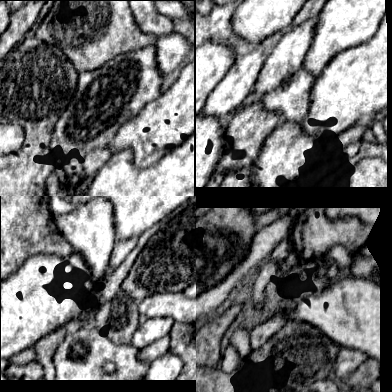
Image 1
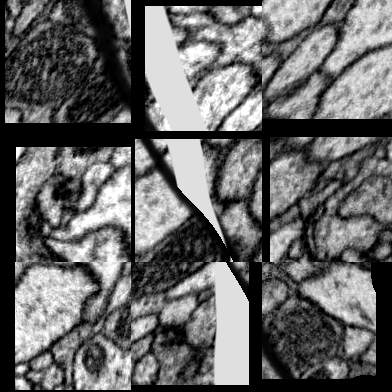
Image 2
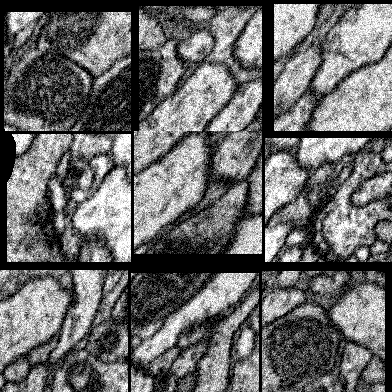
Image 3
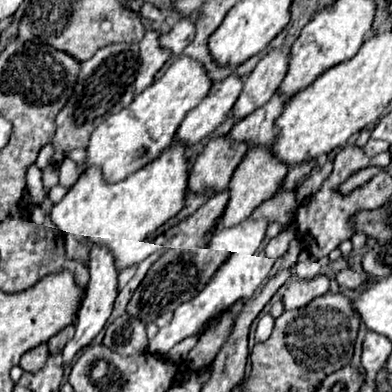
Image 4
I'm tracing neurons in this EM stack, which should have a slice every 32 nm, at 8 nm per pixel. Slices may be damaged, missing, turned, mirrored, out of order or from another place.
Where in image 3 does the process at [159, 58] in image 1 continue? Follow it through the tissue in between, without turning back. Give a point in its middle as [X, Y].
[193, 51]

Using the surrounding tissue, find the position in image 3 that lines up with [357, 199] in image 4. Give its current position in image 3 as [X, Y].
[374, 206]

